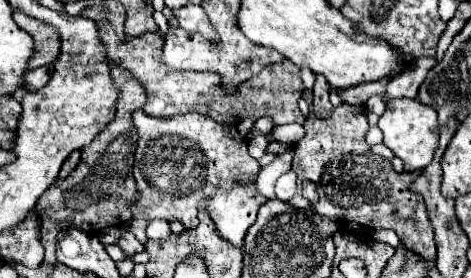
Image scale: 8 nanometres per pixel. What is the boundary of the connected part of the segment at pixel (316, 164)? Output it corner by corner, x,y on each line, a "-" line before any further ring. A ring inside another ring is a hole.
339,105
335,107
329,119
317,119
313,113
307,115
303,127
305,137
295,145
293,171
297,177
309,179
317,185
319,201
315,211
325,217
345,221
357,221
367,229
393,229
399,239
425,257
427,261
435,261
435,241
433,227
425,211
423,197
413,193
409,187
417,179
413,173
397,173
391,161
373,155
371,147
365,143
365,135
369,131
365,107

